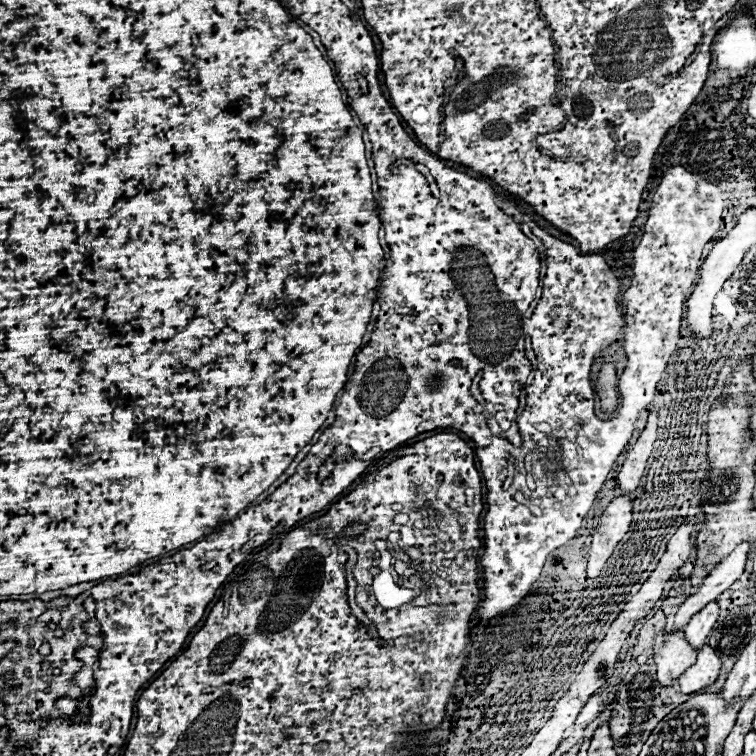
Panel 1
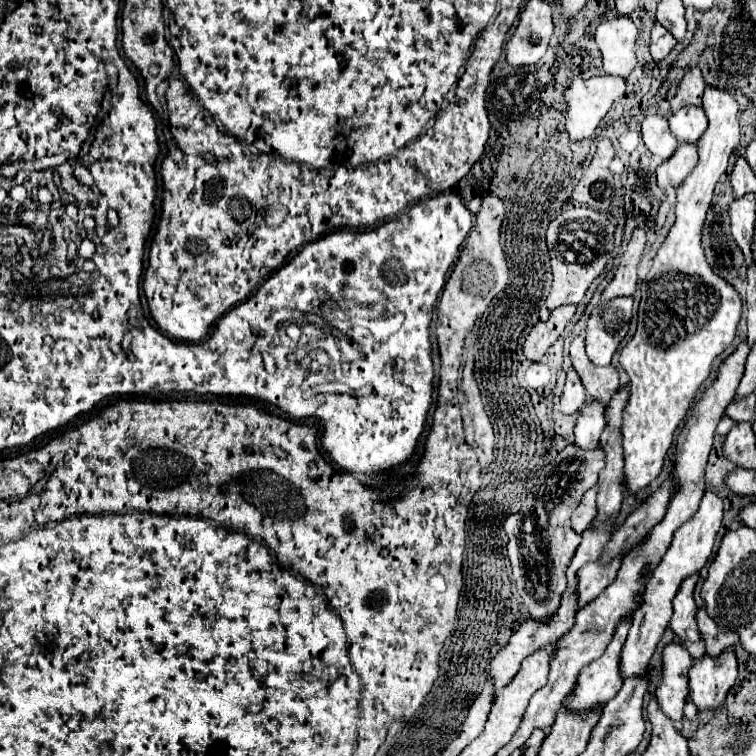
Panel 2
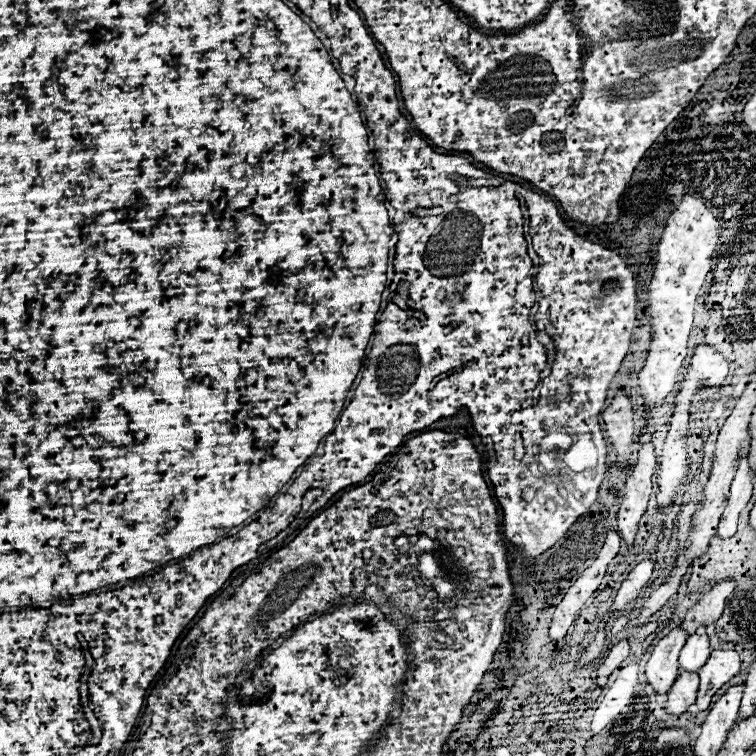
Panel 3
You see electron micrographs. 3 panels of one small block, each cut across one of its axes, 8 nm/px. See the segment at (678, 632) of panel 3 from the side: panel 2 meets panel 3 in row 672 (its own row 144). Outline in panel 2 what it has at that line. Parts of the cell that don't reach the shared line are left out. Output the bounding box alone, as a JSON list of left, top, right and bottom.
[642,116,678,160]

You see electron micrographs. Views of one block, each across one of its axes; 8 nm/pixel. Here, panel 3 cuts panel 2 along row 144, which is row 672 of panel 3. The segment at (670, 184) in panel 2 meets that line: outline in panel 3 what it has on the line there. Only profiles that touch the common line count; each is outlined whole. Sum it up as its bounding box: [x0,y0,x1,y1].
[666,672,698,714]

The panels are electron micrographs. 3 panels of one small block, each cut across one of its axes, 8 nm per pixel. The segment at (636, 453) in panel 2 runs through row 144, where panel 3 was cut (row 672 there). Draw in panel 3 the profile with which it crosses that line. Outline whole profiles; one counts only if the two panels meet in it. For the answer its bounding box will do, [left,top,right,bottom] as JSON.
[696,650,740,710]

